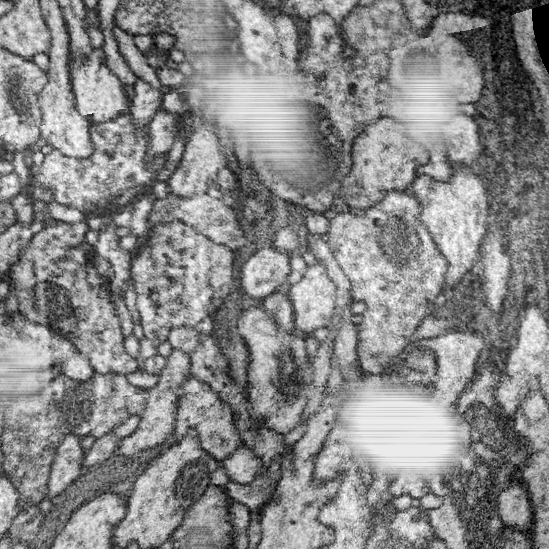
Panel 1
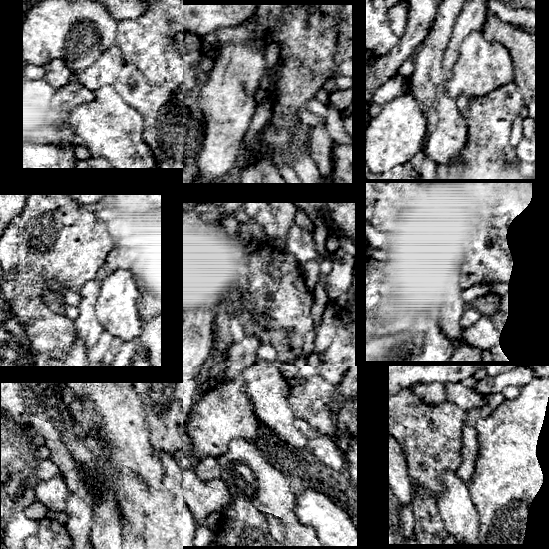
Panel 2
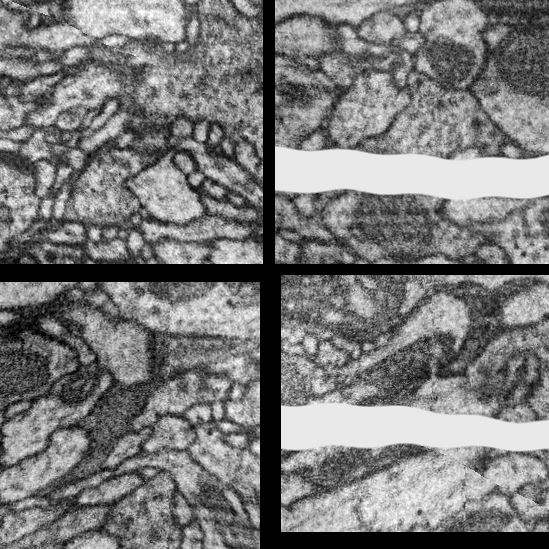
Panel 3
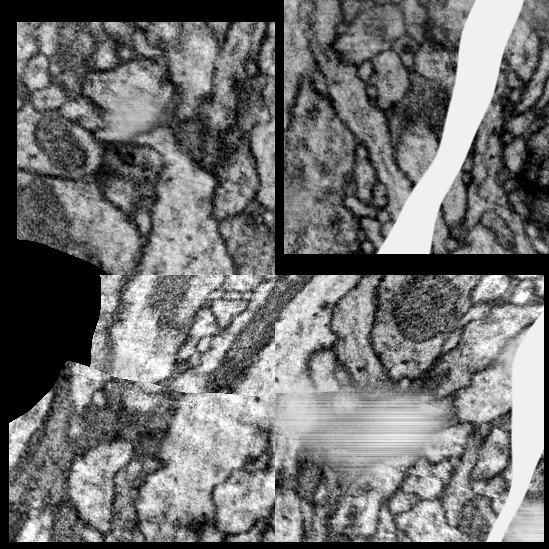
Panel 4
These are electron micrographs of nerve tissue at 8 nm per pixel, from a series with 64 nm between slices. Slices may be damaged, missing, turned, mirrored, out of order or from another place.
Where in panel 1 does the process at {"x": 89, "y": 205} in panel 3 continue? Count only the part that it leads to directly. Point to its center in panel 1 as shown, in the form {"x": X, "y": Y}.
{"x": 118, "y": 168}

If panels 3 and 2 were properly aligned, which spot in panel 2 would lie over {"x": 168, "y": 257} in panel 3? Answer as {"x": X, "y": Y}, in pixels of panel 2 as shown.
{"x": 451, "y": 147}

